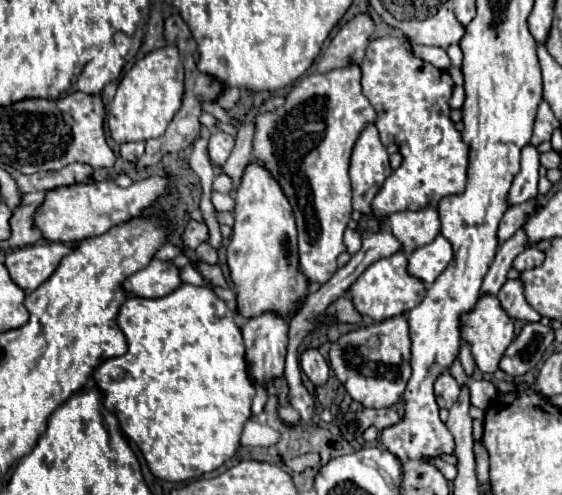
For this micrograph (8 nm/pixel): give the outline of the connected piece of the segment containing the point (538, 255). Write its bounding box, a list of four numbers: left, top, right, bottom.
[513,248,545,272]

